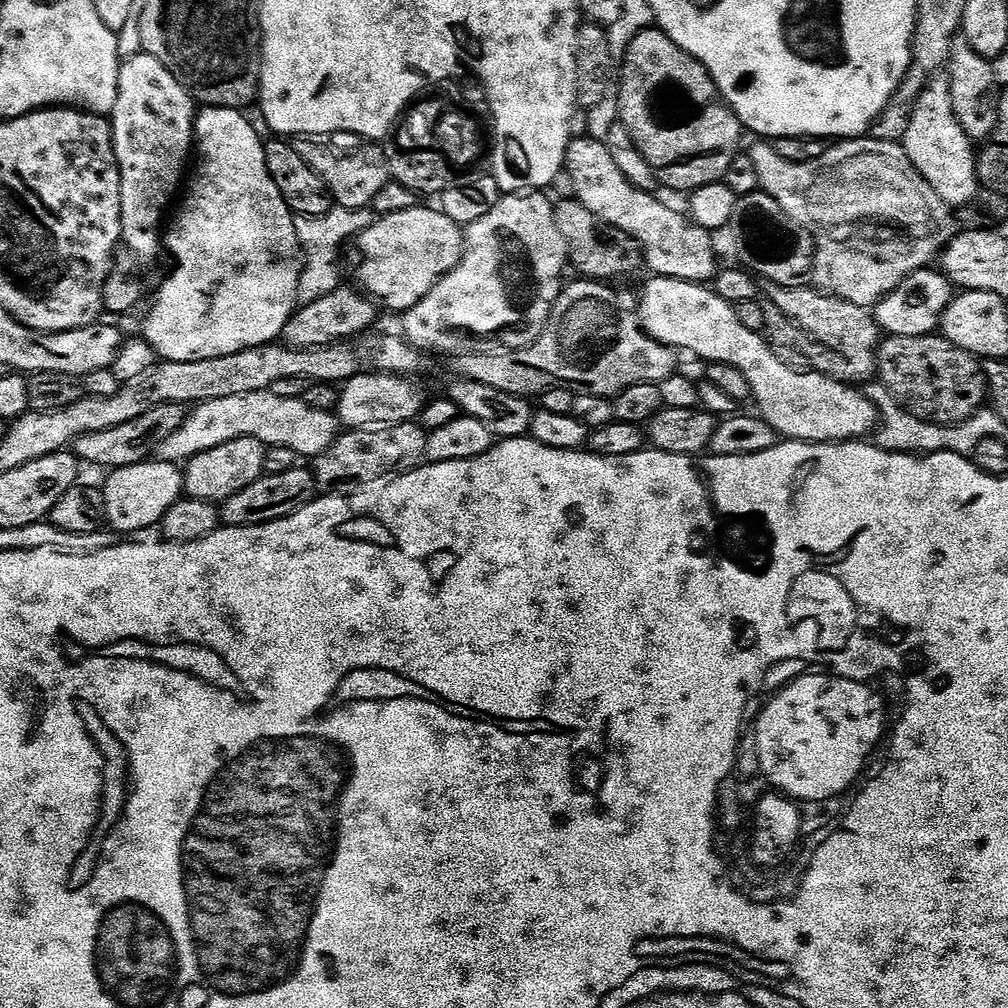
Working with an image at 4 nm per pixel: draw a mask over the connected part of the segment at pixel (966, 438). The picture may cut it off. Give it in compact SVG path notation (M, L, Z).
M879 382L869 383L863 389L863 393L865 398L875 406L878 417L878 423L874 429L874 443L877 448L887 452L911 452L913 454L953 452L959 456L971 457L974 446L978 446L978 442L982 442L982 438L990 434L987 411L984 410L975 412L968 420L960 424L934 424L908 411Z

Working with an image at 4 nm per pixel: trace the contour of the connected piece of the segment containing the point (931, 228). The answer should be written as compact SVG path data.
M844 138L833 143L836 144L833 148L832 145L825 147L824 153L818 158L806 162L790 162L786 158L782 158L782 154L778 154L778 150L774 150L771 143L756 143L760 144L754 145L752 149L747 149L746 154L754 162L754 170L758 172L760 188L766 194L770 194L770 198L774 198L778 202L778 206L782 206L782 210L786 210L786 214L793 222L811 234L812 241L816 244L816 261L812 264L810 280L819 291L827 295L837 296L839 300L848 300L852 304L857 304L859 308L871 309L883 296L893 292L907 276L914 274L919 268L929 267L944 251L945 246L956 237L958 225L956 225L955 218L952 217L955 216L953 209L949 208L946 202L942 202L942 198L938 198L938 194L934 194L934 186L930 186L930 182L926 182L926 178L922 178L922 174L918 174L914 162L910 162L910 158L906 154L903 143L895 140Z

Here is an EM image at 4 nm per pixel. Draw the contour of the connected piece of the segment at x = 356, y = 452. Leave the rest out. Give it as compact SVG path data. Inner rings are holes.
M410 420L401 424L373 424L371 428L341 431L335 442L321 456L315 457L317 485L321 489L332 490L335 484L360 486L367 481L387 477L405 466L423 461L427 441L428 432L423 423Z

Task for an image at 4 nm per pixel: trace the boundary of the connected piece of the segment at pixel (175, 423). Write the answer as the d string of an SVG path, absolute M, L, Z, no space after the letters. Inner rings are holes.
M182 404L154 406L154 410L146 410L146 414L141 414L139 418L133 418L122 426L114 426L110 430L86 432L73 440L70 448L77 460L85 465L97 464L98 467L104 468L103 470L139 464L140 461L149 459L155 453L156 447L170 434L174 434L178 426L182 426L185 415L186 408Z

